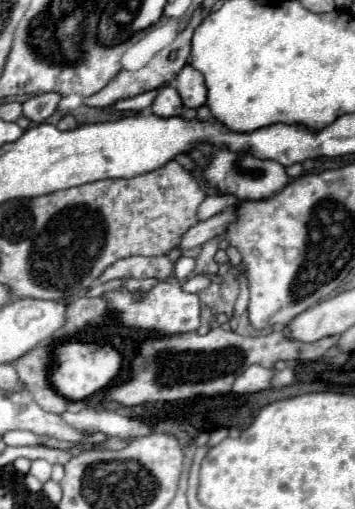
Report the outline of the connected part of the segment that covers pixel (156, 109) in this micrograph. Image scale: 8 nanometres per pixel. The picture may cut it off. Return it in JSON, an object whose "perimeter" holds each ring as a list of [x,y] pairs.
{"perimeter":[[[165,85],[159,95],[155,97],[153,105],[151,105],[151,111],[155,115],[183,115],[183,103],[181,103],[181,97],[177,93],[177,89],[173,85]]]}

